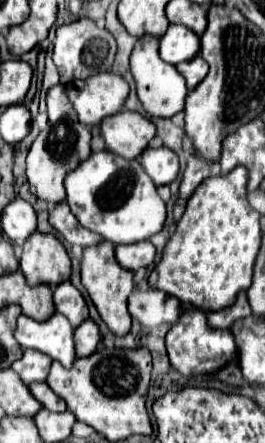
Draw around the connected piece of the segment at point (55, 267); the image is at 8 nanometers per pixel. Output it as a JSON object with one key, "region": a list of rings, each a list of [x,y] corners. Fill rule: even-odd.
{"region":[[[31,234],[23,244],[19,262],[29,286],[57,286],[71,276],[69,254],[53,234]]]}

